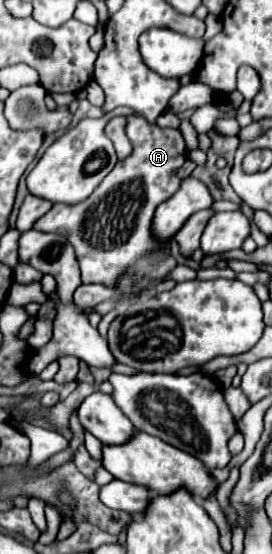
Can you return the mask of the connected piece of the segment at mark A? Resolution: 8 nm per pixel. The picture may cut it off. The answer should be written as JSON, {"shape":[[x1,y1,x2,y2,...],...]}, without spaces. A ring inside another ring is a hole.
{"shape":[[127,115,125,133,133,143,131,155,113,167,93,195,71,207,53,205,33,225,37,231,59,233,67,237,75,249,81,267,81,279,109,287,135,259,157,249,157,243,149,233,153,211,181,187,175,171,187,161,187,147,179,129,163,129,159,125,149,125,141,115],[111,229,125,229,127,237,131,235,131,251,117,251,119,239,111,239]]}

